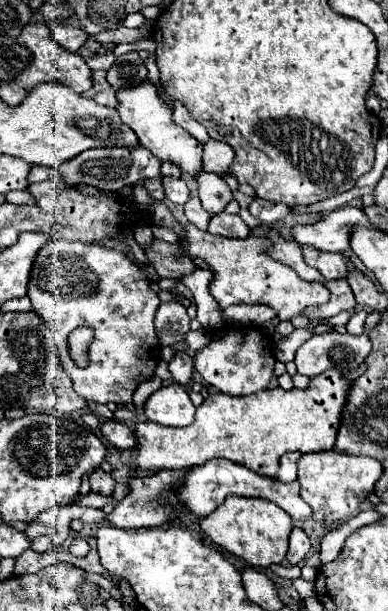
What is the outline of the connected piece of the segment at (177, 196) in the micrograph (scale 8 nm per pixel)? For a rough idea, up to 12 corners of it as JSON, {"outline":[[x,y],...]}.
{"outline":[[162,177],[166,197],[184,205],[190,199],[182,179]]}

